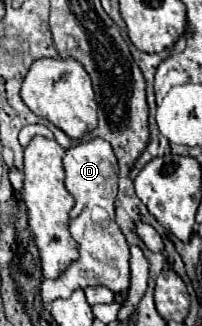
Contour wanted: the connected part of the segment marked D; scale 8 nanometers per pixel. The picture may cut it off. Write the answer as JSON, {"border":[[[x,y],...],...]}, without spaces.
{"border":[[[91,139],[69,147],[63,155],[65,187],[75,197],[75,207],[71,209],[71,235],[79,243],[81,257],[73,261],[71,267],[59,279],[45,279],[41,285],[41,301],[45,305],[55,299],[69,297],[75,289],[85,289],[89,285],[103,285],[113,293],[123,293],[129,287],[129,245],[125,235],[115,223],[115,195],[117,195],[117,173],[115,173],[115,153],[111,145],[103,139]]]}

